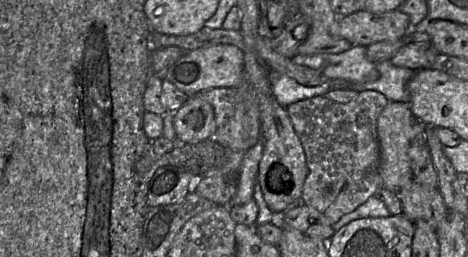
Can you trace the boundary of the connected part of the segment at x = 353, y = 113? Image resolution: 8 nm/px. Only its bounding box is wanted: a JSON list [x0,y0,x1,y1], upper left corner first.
[286,91,389,224]

